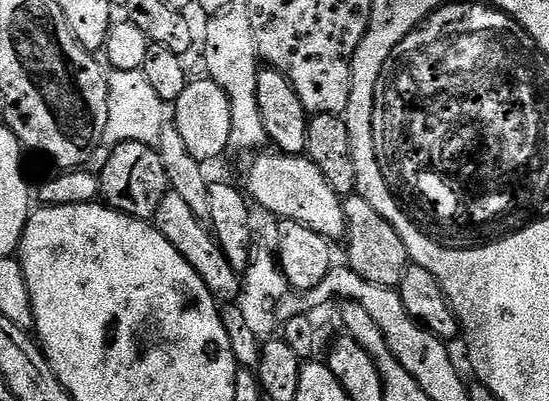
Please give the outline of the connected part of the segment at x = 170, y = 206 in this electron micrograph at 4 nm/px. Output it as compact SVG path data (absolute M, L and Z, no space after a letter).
M172 189L165 192L163 201L159 201L159 209L153 214L152 222L157 231L163 233L163 237L167 237L167 241L171 241L175 249L179 249L179 253L193 266L195 273L203 277L203 285L207 285L214 299L222 304L229 302L232 304L238 298L243 284L242 276L237 276L240 275L238 268L233 267L231 261L227 261L223 249L213 238L210 228L197 219L179 193Z

